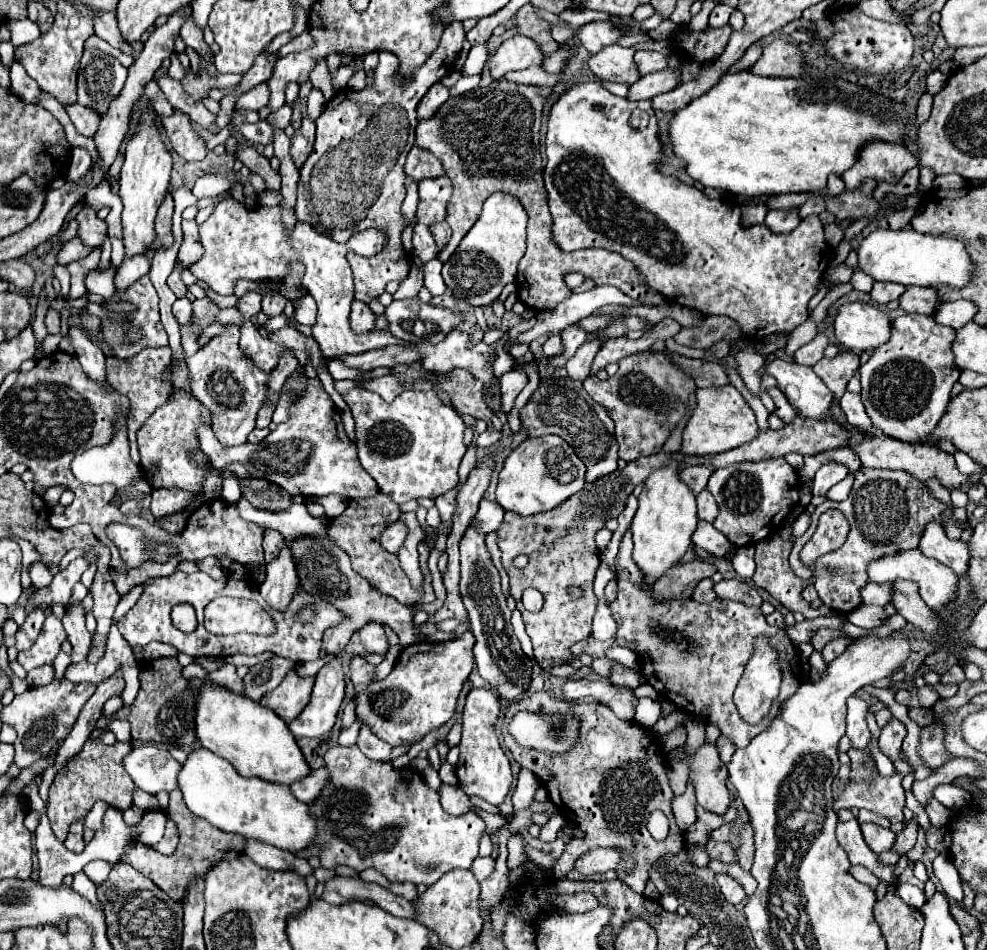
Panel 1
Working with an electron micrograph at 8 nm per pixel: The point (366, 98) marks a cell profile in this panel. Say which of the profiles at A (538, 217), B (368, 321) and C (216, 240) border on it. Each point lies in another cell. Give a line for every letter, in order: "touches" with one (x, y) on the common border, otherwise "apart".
A: touches (414, 131)
B: touches (361, 301)
C: touches (320, 231)

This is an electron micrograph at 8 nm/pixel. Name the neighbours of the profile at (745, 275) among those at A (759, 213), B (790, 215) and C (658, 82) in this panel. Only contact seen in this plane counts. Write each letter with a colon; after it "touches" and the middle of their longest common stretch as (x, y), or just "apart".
A: touches (741, 222)
B: touches (781, 233)
C: touches (637, 100)

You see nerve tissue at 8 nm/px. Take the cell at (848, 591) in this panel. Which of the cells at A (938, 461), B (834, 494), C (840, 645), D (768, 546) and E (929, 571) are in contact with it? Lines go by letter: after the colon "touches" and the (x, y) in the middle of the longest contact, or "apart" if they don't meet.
A: touches (894, 469)
B: touches (847, 496)
C: apart
D: touches (792, 569)
E: touches (884, 555)

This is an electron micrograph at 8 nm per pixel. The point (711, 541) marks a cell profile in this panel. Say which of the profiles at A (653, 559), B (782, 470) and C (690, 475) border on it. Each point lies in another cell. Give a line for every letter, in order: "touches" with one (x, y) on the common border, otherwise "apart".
A: touches (694, 531)
B: touches (723, 535)
C: apart

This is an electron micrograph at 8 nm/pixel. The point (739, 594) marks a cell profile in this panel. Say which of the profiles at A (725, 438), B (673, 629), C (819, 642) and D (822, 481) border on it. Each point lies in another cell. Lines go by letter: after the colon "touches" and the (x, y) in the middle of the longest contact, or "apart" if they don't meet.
A: apart
B: touches (738, 601)
C: apart
D: apart

